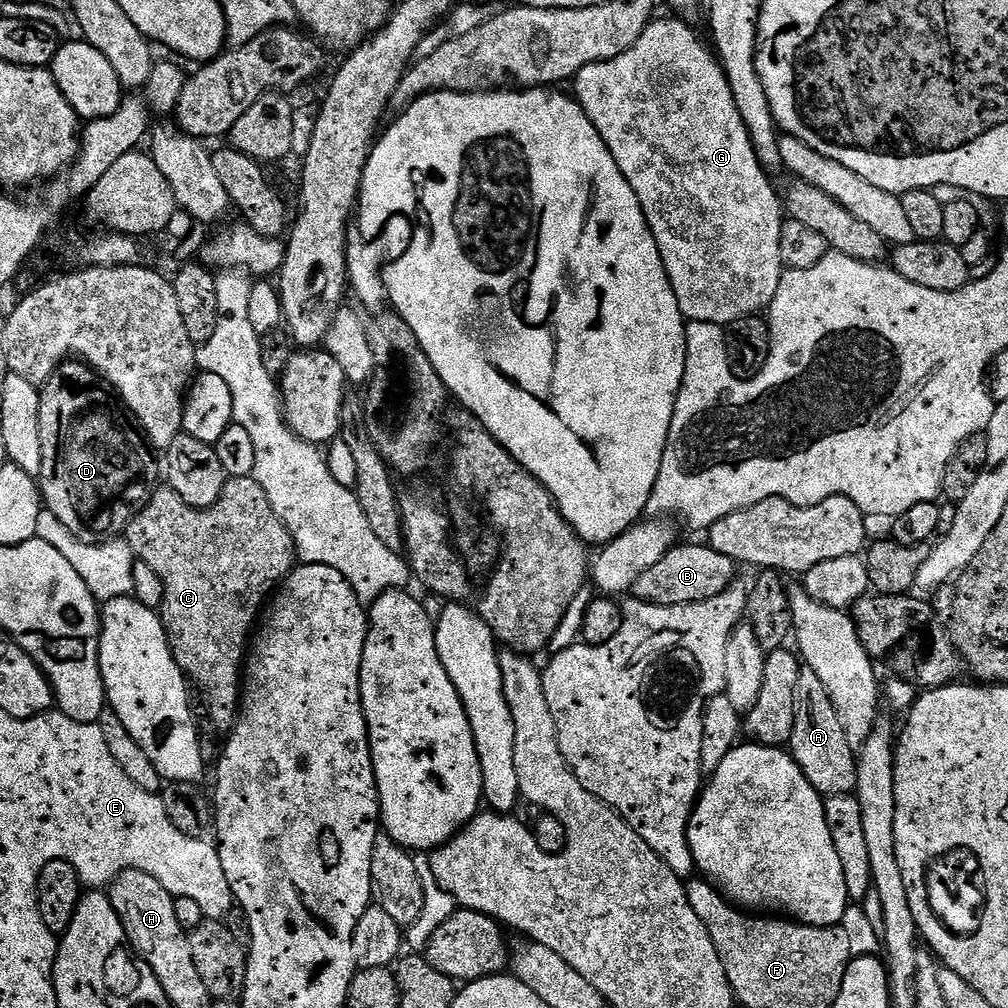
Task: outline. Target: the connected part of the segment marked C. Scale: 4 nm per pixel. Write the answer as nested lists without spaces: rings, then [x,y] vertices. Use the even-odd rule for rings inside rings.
[[[252,476],[231,477],[218,502],[209,508],[190,506],[182,502],[172,488],[157,487],[147,506],[128,523],[126,539],[132,547],[133,556],[146,562],[146,566],[150,566],[150,570],[154,570],[154,574],[162,580],[164,602],[158,609],[158,615],[164,621],[174,662],[178,662],[195,691],[196,688],[200,691],[213,726],[231,729],[240,711],[242,673],[246,668],[246,653],[254,625],[265,607],[266,597],[288,577],[297,563],[296,543],[274,514],[266,492]]]

